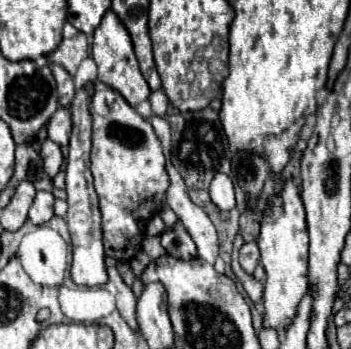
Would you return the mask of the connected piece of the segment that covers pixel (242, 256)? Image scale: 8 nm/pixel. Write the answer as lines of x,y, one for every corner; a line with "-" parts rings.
245,243
241,247
241,251
239,251
239,263
241,263
241,267
243,267
245,273
253,275
255,267
259,263
259,247
257,247
257,243

